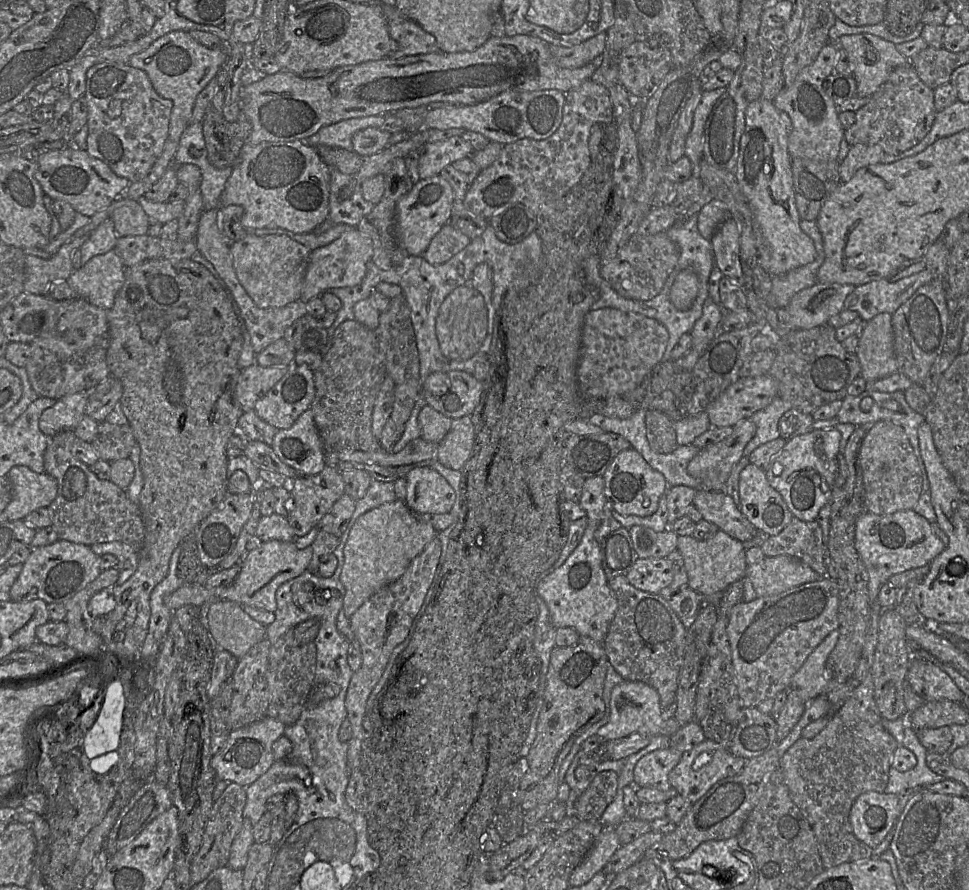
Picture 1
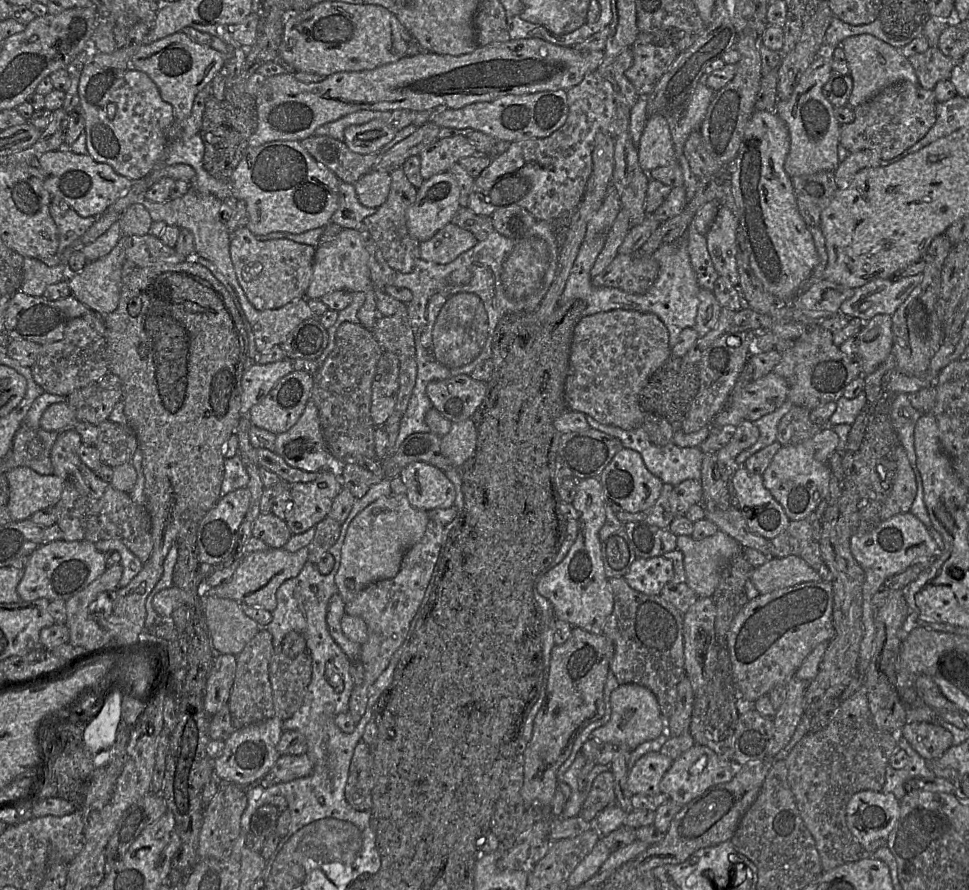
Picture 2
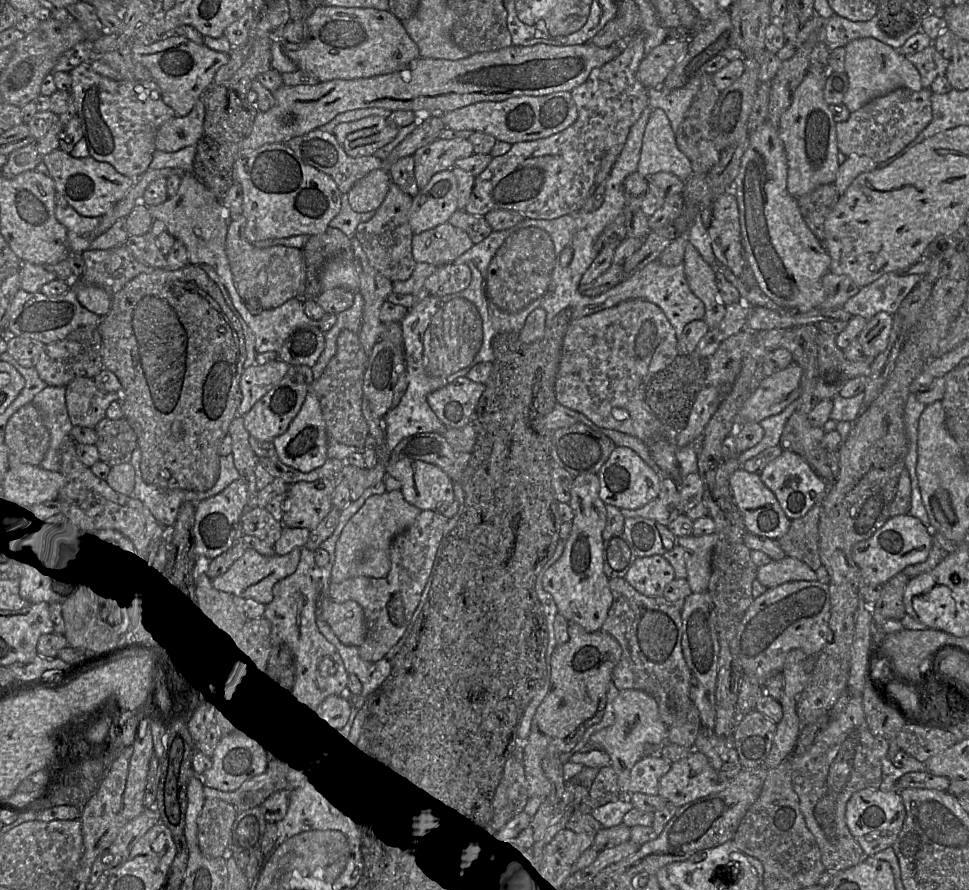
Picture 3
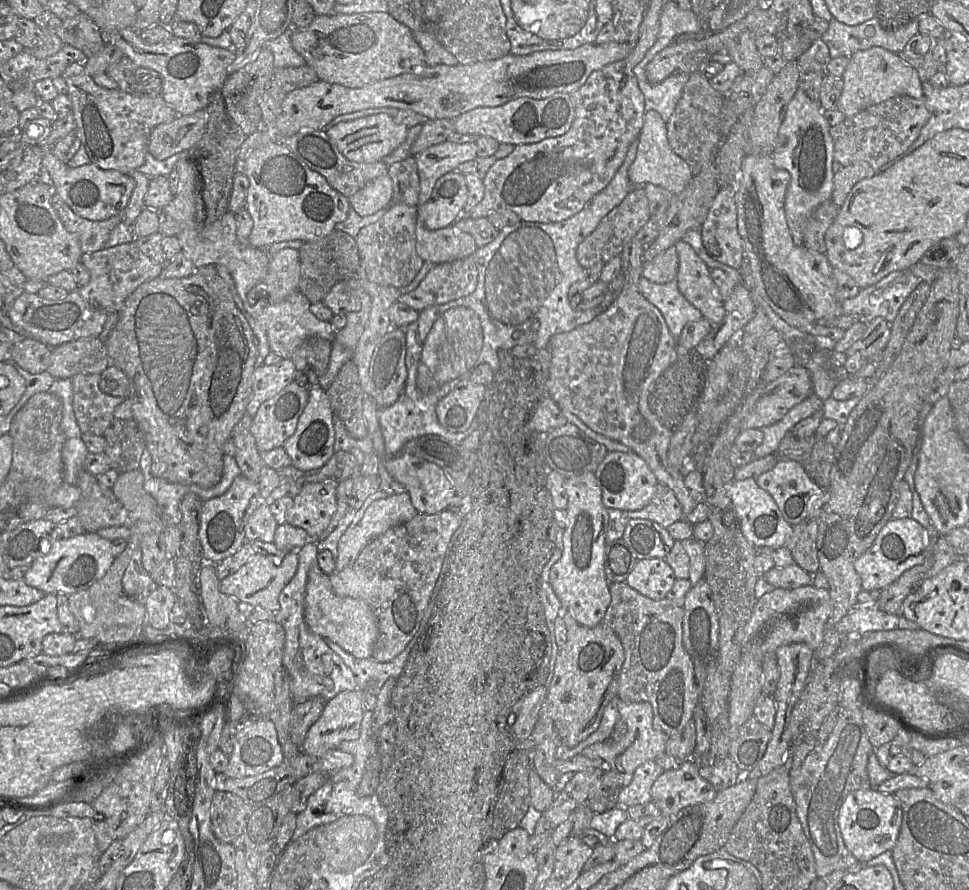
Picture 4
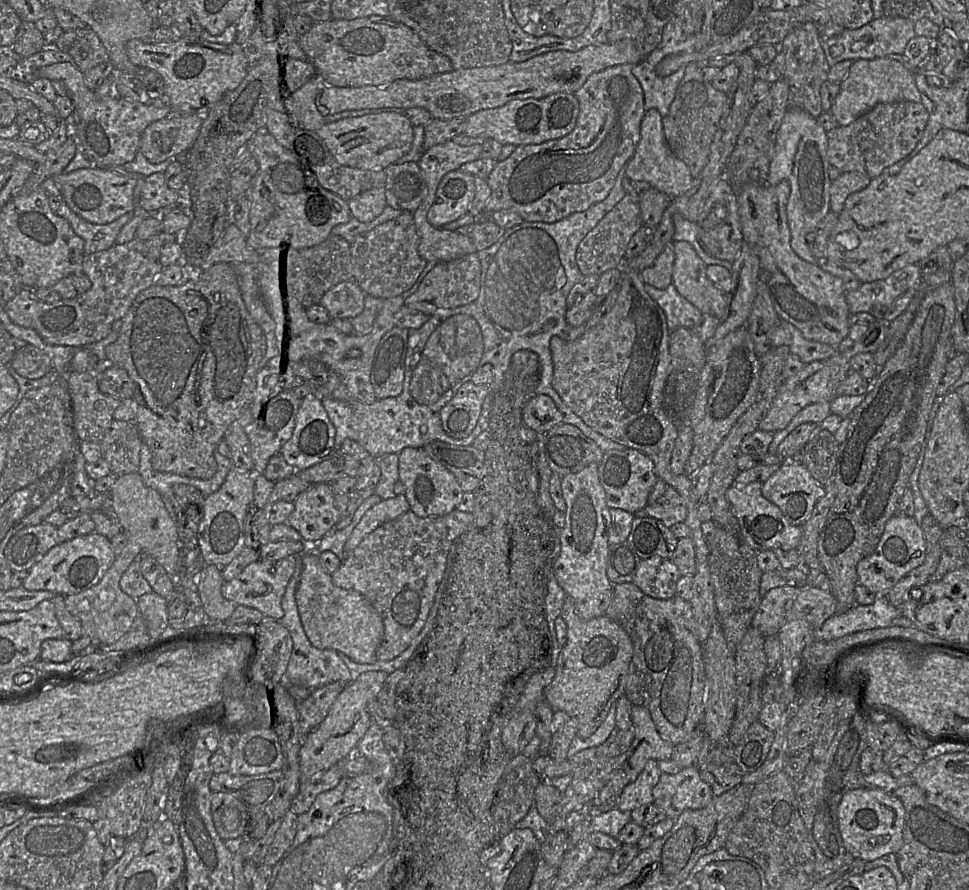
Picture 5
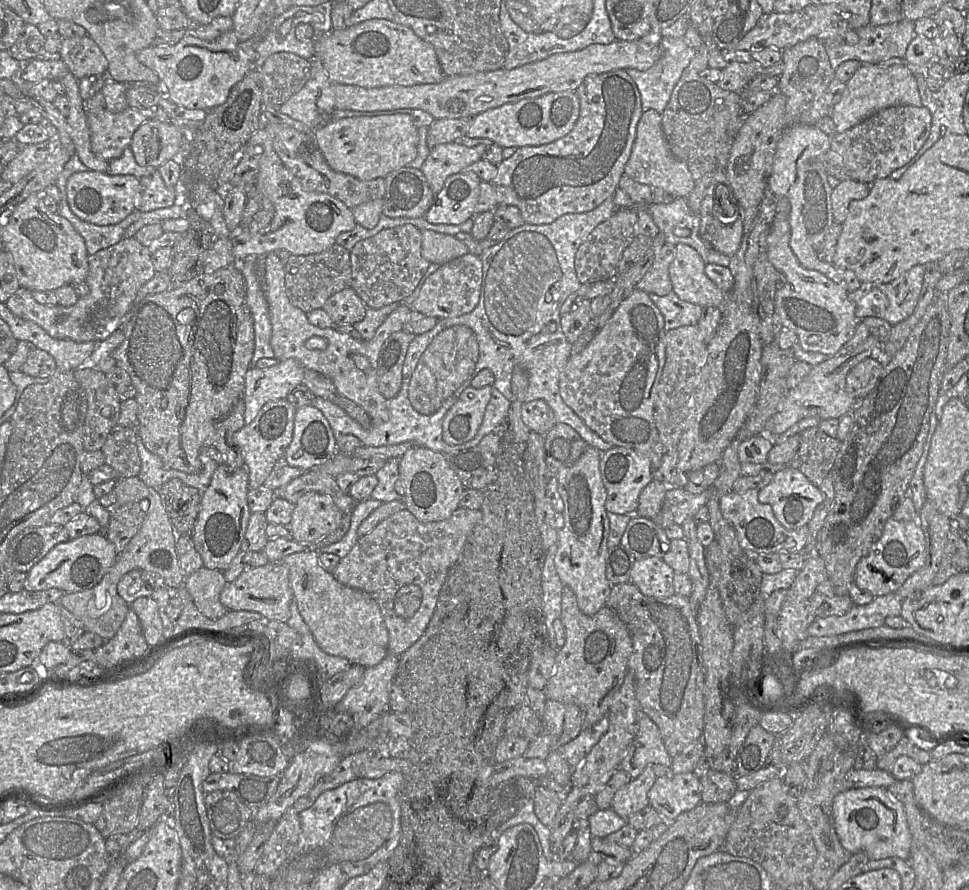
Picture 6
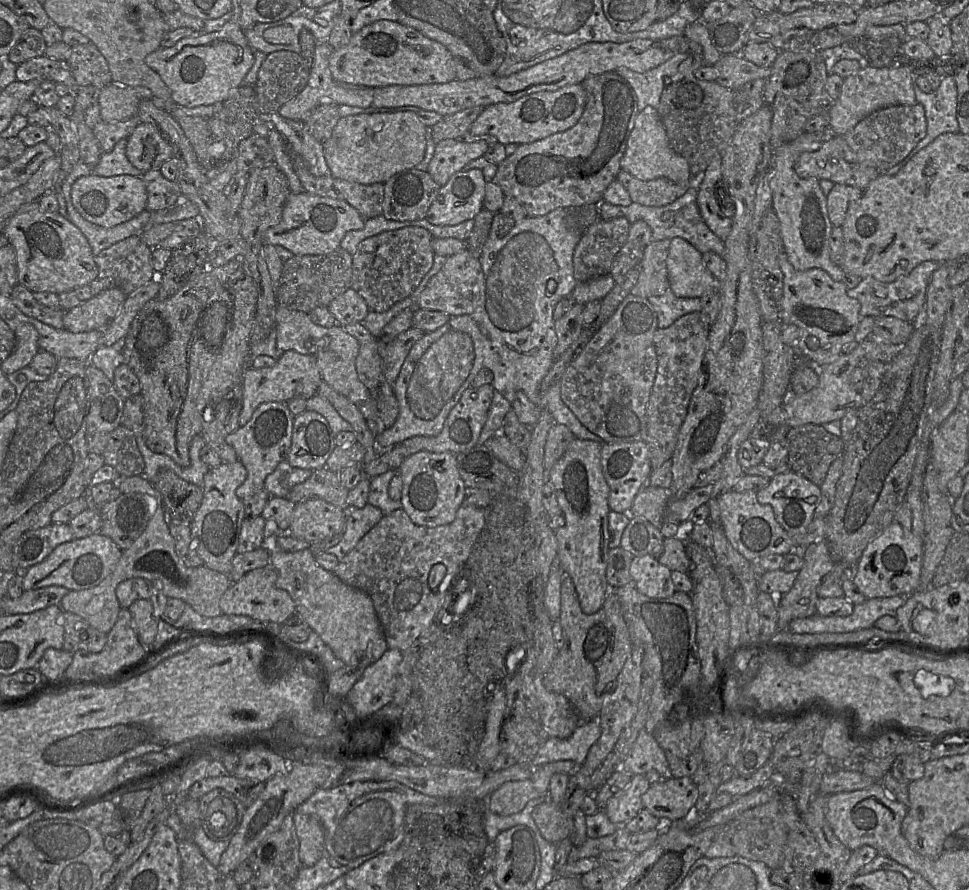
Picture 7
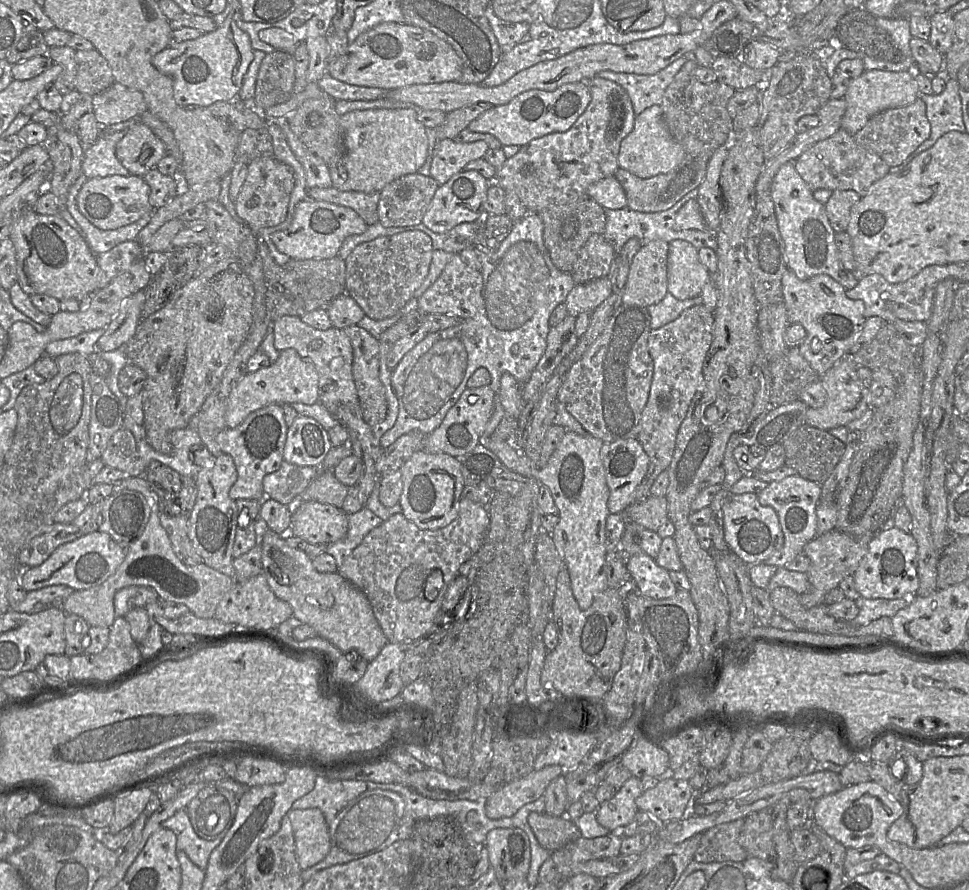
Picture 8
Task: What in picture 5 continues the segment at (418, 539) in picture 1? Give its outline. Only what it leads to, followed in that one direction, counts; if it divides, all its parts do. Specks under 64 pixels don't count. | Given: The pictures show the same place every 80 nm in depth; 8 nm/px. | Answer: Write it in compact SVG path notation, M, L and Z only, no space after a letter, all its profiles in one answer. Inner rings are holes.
M395 495L393 498L381 500L363 515L353 529L344 545L345 555L350 554L376 528L408 511L410 506L405 495Z

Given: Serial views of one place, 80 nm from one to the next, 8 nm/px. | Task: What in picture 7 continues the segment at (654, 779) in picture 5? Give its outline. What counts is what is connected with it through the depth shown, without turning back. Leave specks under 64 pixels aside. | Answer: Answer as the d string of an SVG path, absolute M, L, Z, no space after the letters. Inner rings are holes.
M632 775L627 786L613 795L603 809L610 821L624 826L636 817L644 808L641 798L650 785L645 775Z

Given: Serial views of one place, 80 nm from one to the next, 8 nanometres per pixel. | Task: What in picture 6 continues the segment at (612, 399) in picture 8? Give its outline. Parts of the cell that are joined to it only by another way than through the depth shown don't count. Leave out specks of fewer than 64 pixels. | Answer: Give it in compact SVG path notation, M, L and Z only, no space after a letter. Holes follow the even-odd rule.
M634 289L590 343L580 353L569 358L559 378L563 401L586 426L613 446L630 448L647 455L652 472L661 465L666 453L654 418L656 394L666 361L665 333L664 317L649 294Z

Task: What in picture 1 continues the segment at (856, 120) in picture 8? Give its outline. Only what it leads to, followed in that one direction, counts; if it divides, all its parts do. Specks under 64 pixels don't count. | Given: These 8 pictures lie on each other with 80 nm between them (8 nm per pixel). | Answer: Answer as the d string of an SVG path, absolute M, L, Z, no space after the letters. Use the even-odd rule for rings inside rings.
M873 34L843 35L839 38L837 45L847 55L849 67L857 84L856 94L860 97L871 97L894 69L910 66L910 60L897 50L895 44Z

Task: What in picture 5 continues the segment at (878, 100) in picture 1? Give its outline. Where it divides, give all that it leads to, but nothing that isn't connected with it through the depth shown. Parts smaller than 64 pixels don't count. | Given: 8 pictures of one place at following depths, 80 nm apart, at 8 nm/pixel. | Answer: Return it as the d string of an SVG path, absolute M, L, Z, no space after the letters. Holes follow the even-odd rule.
M901 101L881 103L847 126L827 132L830 165L841 172L858 172L873 179L907 155L919 142L929 113L922 103Z

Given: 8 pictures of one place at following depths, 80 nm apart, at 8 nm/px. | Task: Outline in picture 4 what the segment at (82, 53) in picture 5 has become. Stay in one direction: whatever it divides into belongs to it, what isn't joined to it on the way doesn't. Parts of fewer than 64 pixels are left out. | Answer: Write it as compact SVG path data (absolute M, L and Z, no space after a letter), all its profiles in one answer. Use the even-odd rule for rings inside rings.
M86 14L62 20L56 34L64 45L71 45L81 50L87 58L97 54L104 47L101 30Z

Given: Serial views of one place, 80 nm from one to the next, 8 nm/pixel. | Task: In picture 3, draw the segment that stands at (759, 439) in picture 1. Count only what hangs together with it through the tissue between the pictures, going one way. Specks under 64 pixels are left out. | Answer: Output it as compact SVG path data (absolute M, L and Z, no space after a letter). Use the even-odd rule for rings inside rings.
M798 399L790 403L779 414L767 417L759 423L764 430L763 438L754 447L738 454L737 461L740 466L764 450L779 445L785 424L796 408L798 408Z

